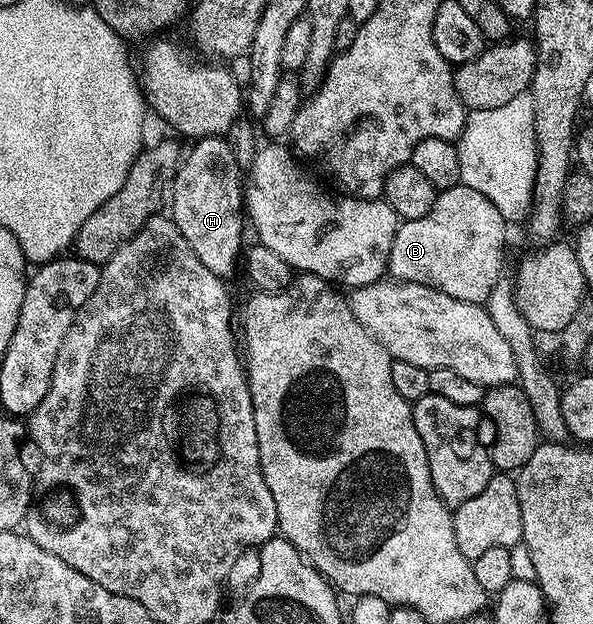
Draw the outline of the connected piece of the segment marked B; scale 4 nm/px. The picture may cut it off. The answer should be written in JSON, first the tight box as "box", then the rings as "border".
{"box":[387,184,507,304],"border":[[[462,184],[440,190],[436,193],[435,203],[429,213],[417,220],[400,221],[393,236],[387,269],[394,281],[421,284],[437,292],[445,292],[445,296],[453,296],[453,300],[483,304],[497,280],[505,274],[503,245],[507,242],[507,229],[507,219],[501,216],[501,212],[497,212],[497,208],[493,208],[489,200],[485,200],[485,196],[481,196],[481,192],[473,192],[473,188]]]}

